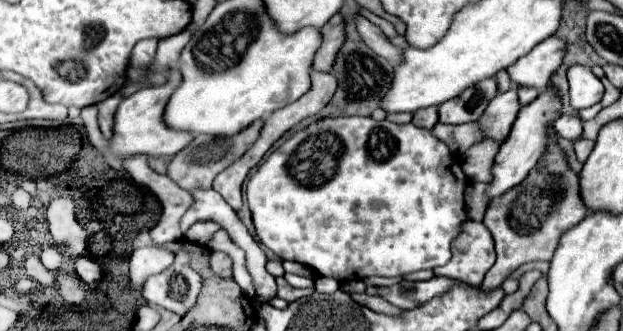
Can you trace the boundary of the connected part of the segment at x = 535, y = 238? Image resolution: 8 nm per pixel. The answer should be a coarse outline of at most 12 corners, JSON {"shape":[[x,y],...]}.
{"shape":[[552,150],[488,206],[496,264],[480,290],[550,260],[590,212]]}

